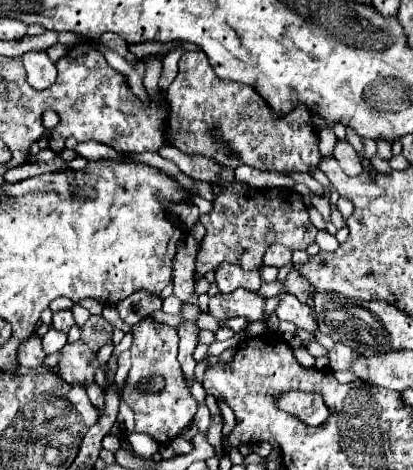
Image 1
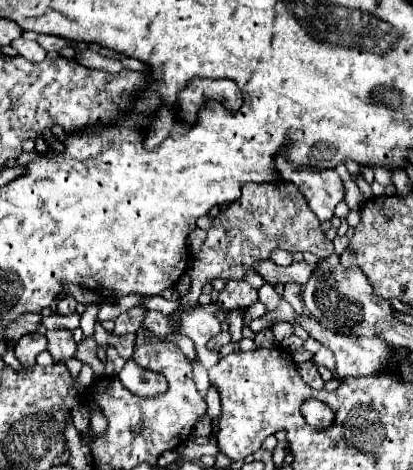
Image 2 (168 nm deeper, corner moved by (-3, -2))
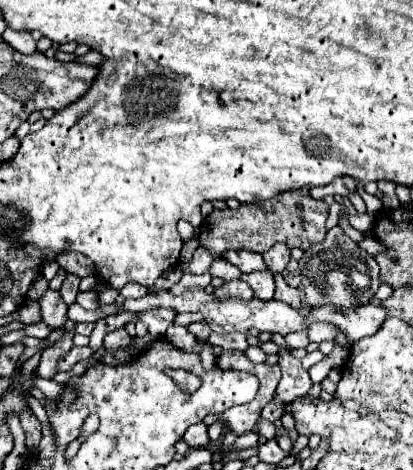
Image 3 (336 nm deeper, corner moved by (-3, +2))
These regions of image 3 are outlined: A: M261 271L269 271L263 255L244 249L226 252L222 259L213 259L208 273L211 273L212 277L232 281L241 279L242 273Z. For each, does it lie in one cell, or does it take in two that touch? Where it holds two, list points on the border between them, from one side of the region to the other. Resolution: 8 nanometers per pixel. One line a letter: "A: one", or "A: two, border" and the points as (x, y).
A: two, border (222, 258), (229, 261), (242, 272)

